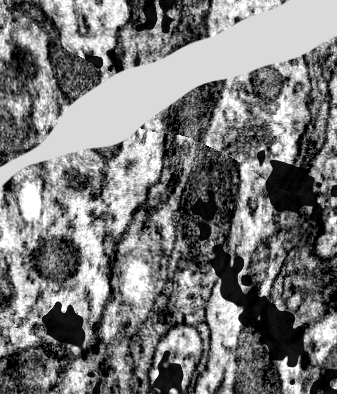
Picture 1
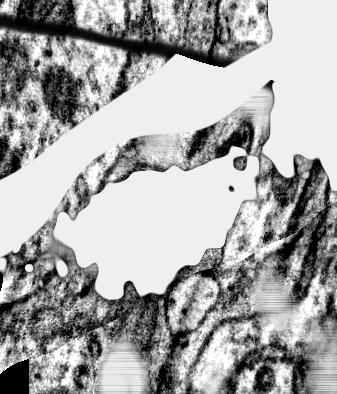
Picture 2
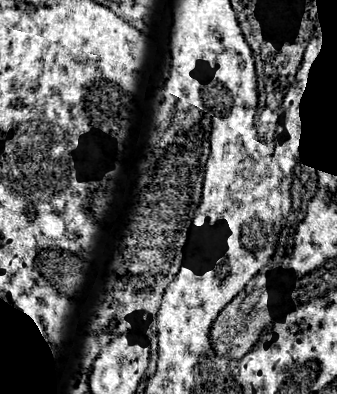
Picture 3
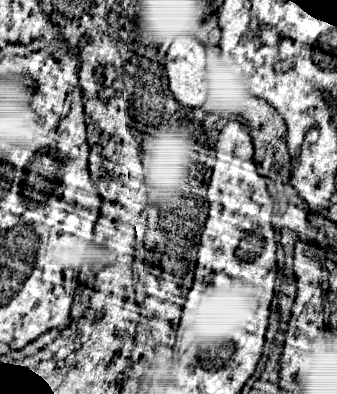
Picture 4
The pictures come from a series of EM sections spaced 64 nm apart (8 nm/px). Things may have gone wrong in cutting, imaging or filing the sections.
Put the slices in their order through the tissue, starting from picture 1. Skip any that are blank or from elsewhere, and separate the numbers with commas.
1, 3, 4, 2

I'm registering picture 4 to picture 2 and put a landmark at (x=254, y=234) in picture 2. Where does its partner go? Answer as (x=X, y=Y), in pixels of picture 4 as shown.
(x=237, y=194)

